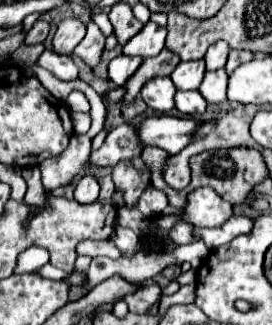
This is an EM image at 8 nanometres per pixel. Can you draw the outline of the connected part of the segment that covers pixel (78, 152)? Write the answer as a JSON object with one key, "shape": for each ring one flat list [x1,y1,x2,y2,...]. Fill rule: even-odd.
{"shape":[[88,133,78,137,78,141,70,141,68,149,62,151,62,155,46,159,38,167,42,171,42,185,46,187,46,191,72,183,80,173,98,175,102,171,102,167,90,163]]}

